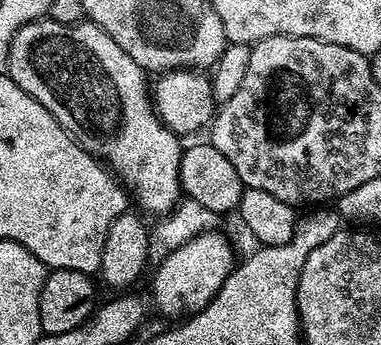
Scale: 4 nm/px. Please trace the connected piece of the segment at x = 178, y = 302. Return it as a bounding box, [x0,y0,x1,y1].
[150,231,236,318]

